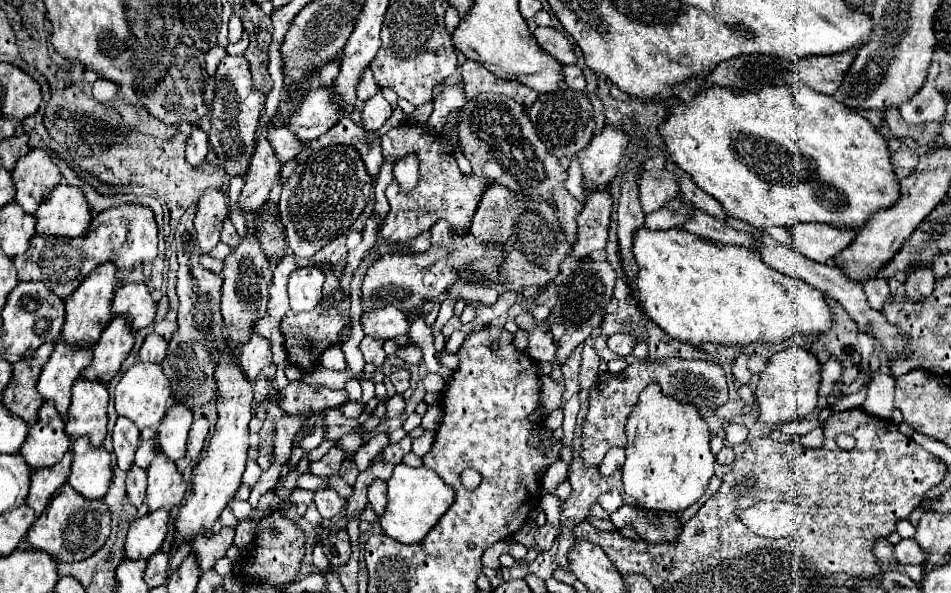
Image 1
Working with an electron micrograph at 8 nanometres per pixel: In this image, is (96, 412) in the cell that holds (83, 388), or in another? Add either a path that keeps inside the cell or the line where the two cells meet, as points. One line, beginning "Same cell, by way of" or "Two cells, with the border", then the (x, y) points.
Same cell, by way of (92, 399)

